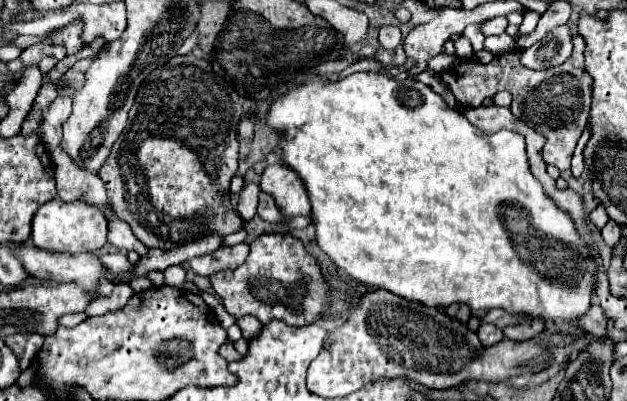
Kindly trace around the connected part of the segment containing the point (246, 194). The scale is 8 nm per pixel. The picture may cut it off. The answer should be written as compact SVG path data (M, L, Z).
M248 184L240 192L240 202L238 202L238 208L236 210L238 210L238 216L242 216L242 222L244 224L248 224L256 216L258 192L260 192L260 186L258 184Z

